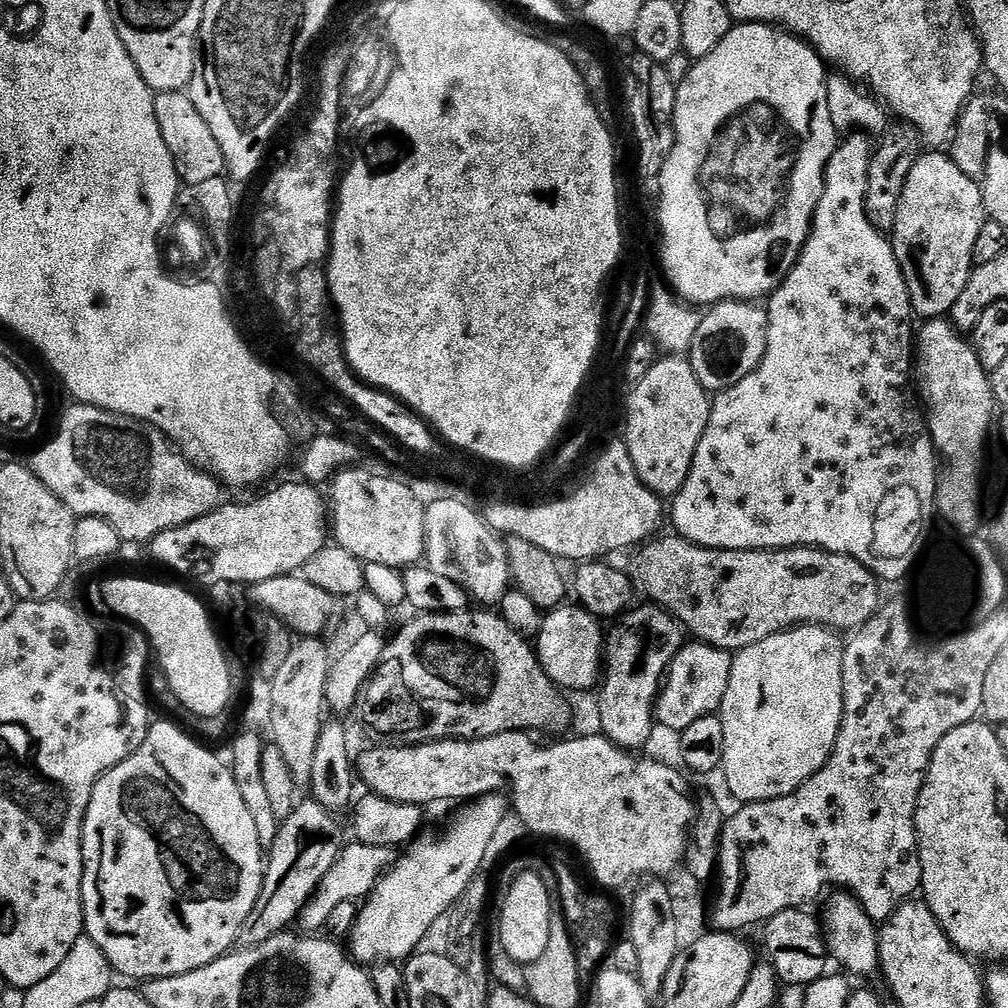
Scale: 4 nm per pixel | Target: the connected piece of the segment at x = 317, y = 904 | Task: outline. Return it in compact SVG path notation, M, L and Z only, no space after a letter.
M359 842L349 843L341 851L334 866L330 866L326 878L322 878L322 882L316 887L316 893L311 896L306 902L306 906L300 911L299 927L308 934L316 934L327 929L331 912L342 902L360 902L368 897L381 876L396 863L397 859L398 852L395 848L366 846Z

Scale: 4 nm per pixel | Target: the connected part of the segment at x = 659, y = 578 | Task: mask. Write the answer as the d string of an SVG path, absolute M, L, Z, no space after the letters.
M669 534L665 540L660 539L653 539L639 549L635 583L641 589L644 587L648 595L645 597L651 603L660 605L679 620L691 635L692 632L696 635L693 637L697 641L711 644L713 648L739 650L754 646L754 642L762 642L762 638L770 638L775 632L784 632L797 624L822 624L841 633L851 633L863 628L882 607L881 581L854 558L840 556L837 552L823 552L821 548L719 552L716 548L691 544L675 534Z

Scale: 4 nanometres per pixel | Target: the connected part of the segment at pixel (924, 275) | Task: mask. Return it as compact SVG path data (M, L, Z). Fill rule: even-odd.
M928 150L914 162L902 190L891 242L917 317L944 318L951 313L972 276L974 246L985 221L983 187L962 174L951 155Z

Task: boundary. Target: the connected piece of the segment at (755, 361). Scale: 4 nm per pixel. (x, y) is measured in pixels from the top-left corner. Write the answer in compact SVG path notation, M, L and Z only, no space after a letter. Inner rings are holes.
M723 300L720 304L711 305L701 315L698 334L694 334L694 342L686 359L691 362L694 374L698 374L698 382L709 394L719 394L738 386L742 378L753 372L762 362L766 354L766 338L768 337L768 314L759 303L743 300Z

